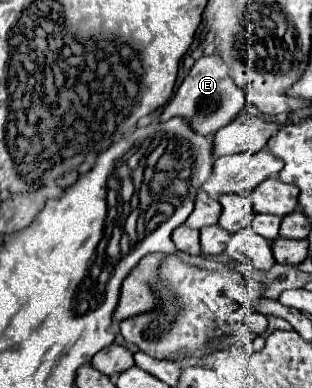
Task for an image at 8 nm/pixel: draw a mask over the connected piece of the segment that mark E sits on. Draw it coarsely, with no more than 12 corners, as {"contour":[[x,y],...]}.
{"contour":[[203,56],[161,120],[215,134],[247,104],[227,64]]}

